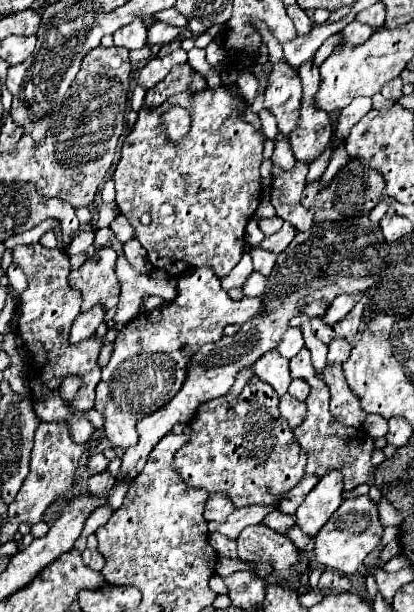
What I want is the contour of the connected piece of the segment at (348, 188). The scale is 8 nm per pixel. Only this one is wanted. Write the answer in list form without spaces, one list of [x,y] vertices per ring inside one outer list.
[[[351,157],[351,163],[347,163],[347,171],[339,171],[327,187],[323,183],[313,181],[305,187],[301,203],[315,213],[315,221],[339,221],[339,219],[351,219],[355,215],[367,215],[371,209],[379,203],[381,195],[385,191],[383,177],[379,171],[371,171],[359,163],[359,159]]]

